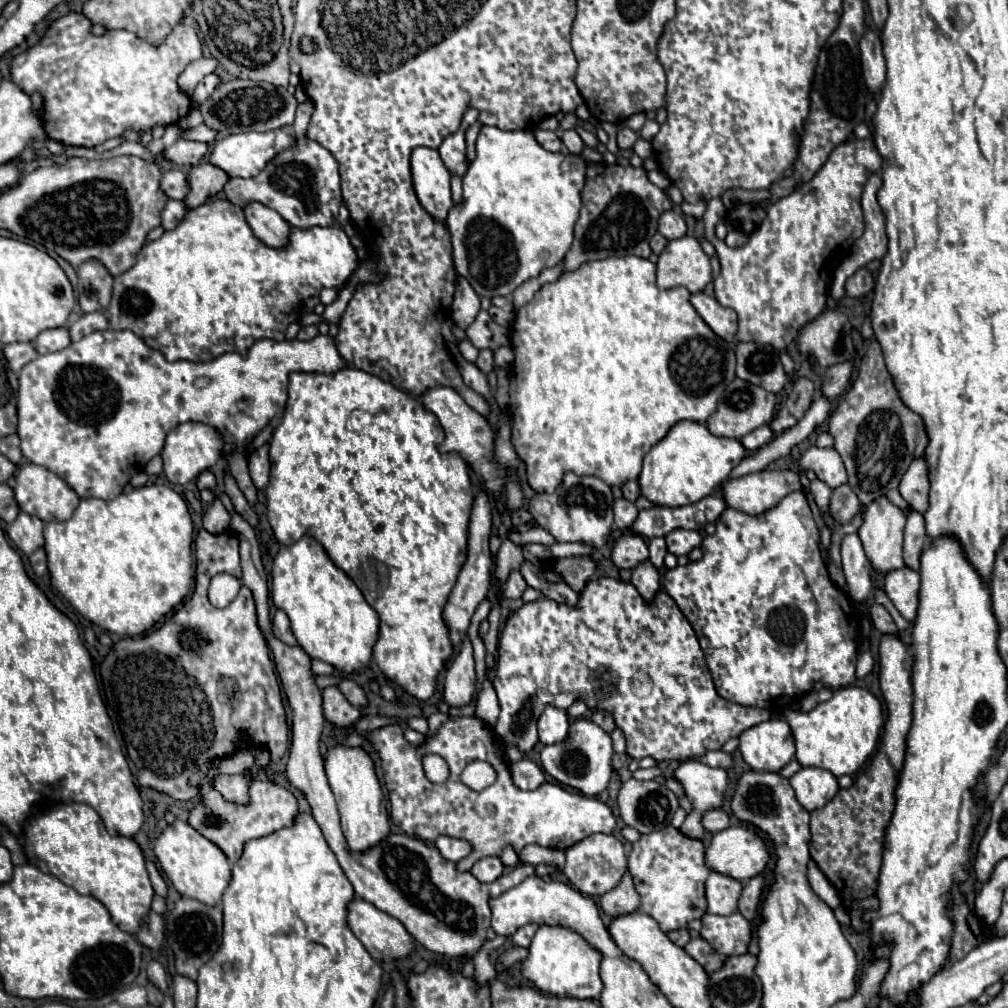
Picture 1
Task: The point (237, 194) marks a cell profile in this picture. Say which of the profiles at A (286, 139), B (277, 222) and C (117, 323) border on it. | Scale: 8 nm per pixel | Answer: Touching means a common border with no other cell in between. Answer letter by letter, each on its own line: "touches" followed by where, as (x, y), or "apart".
A: touches (267, 163)
B: touches (271, 208)
C: touches (314, 226)

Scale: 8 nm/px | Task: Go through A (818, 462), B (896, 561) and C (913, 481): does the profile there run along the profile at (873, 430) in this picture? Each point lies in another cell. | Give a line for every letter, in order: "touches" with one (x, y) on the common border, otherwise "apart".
A: touches (843, 463)
B: touches (874, 499)
C: touches (906, 469)

